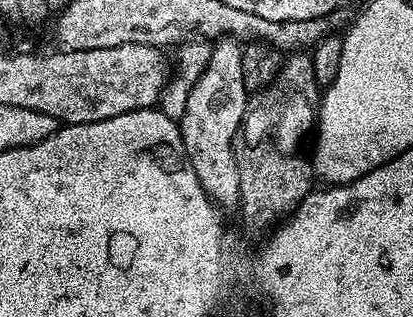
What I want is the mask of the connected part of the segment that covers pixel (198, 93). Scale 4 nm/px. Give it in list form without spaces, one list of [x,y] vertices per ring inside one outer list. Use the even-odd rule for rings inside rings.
[[[234,38],[218,39],[210,47],[207,67],[193,84],[183,117],[178,119],[179,136],[183,147],[201,180],[201,188],[220,208],[238,207],[241,176],[235,159],[235,137],[249,105],[249,91],[243,83],[241,60],[243,46]]]

